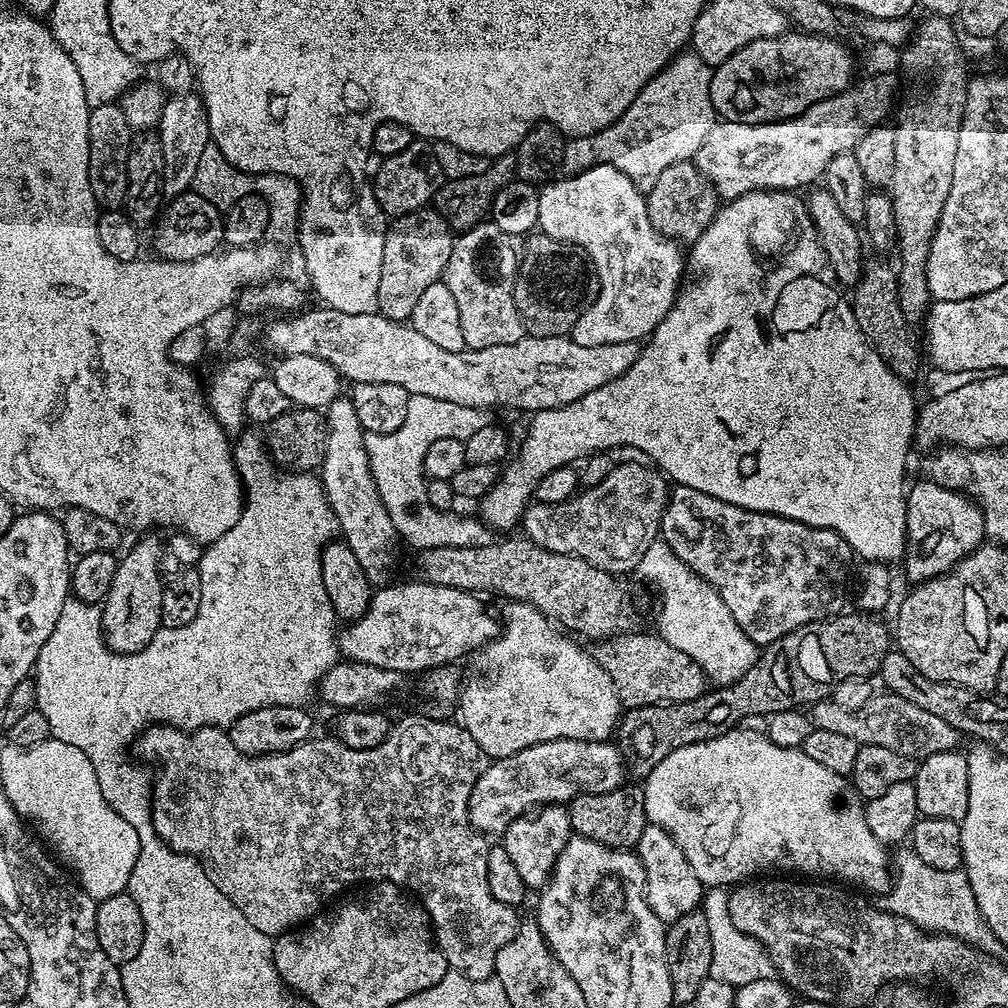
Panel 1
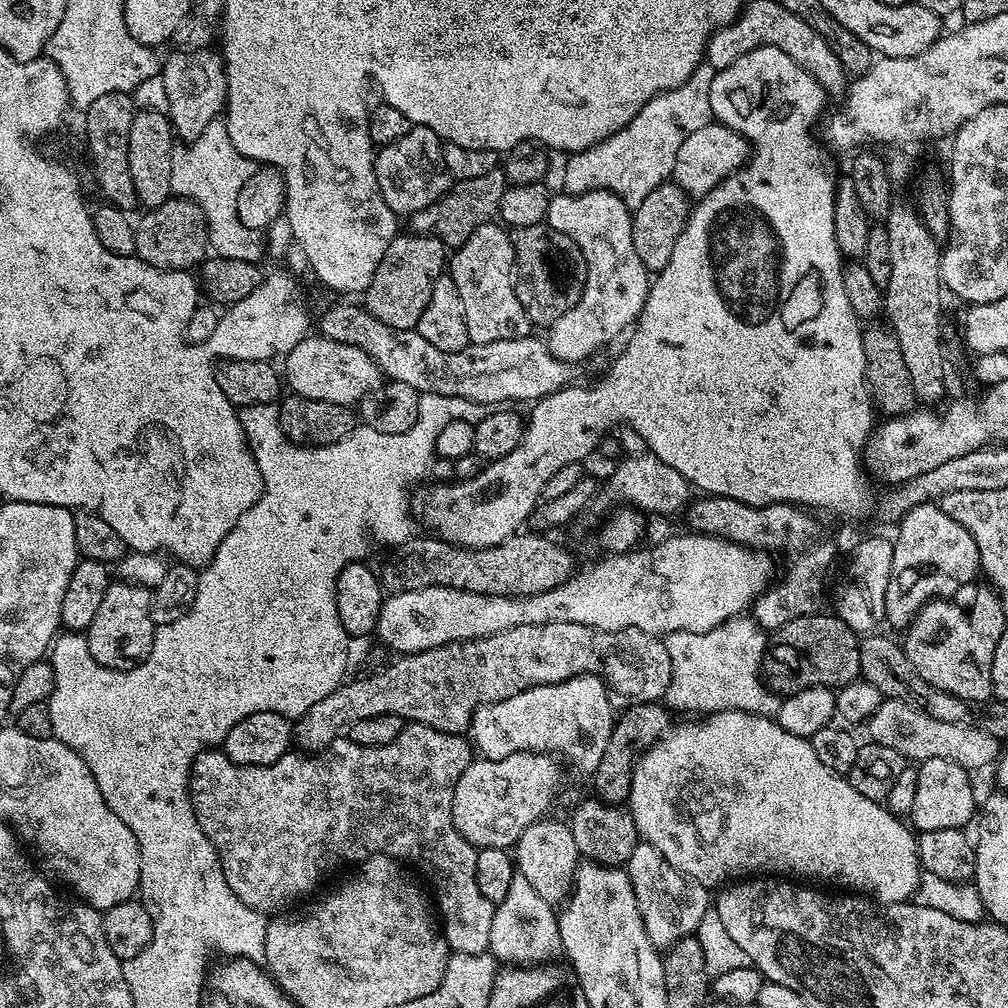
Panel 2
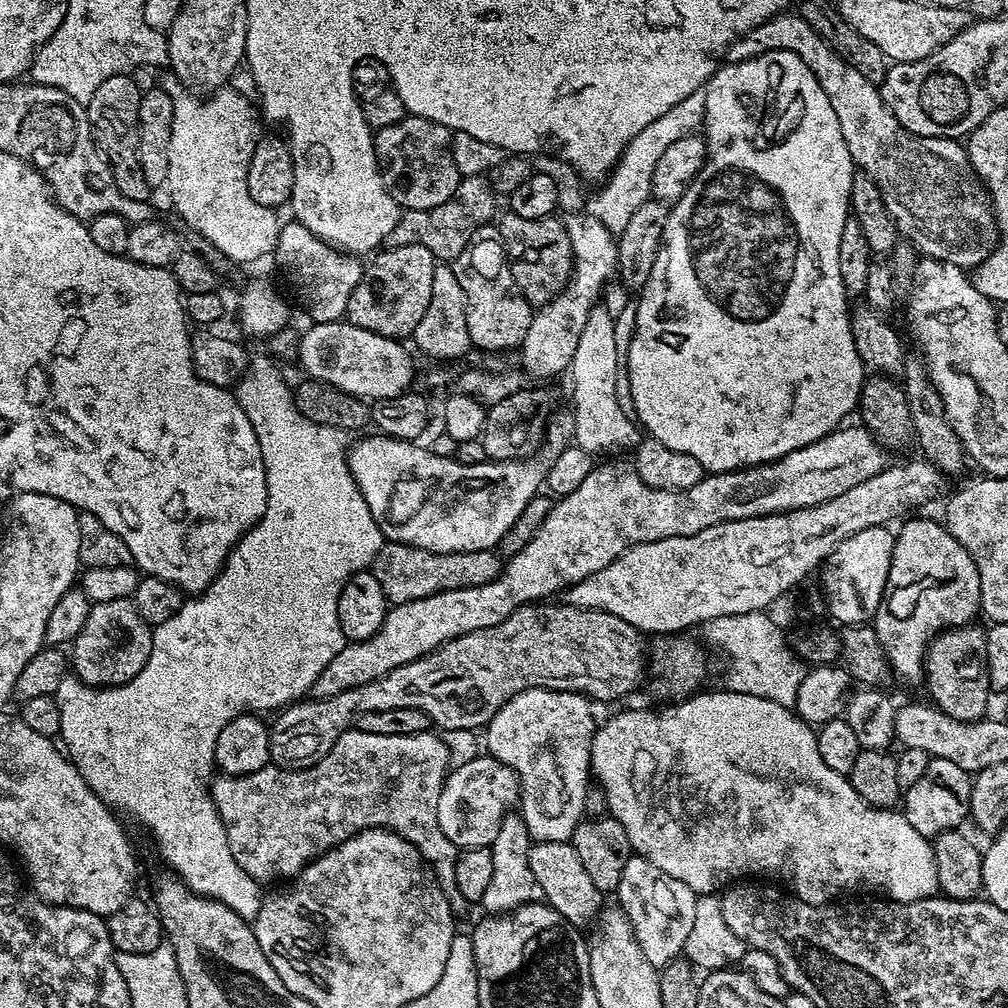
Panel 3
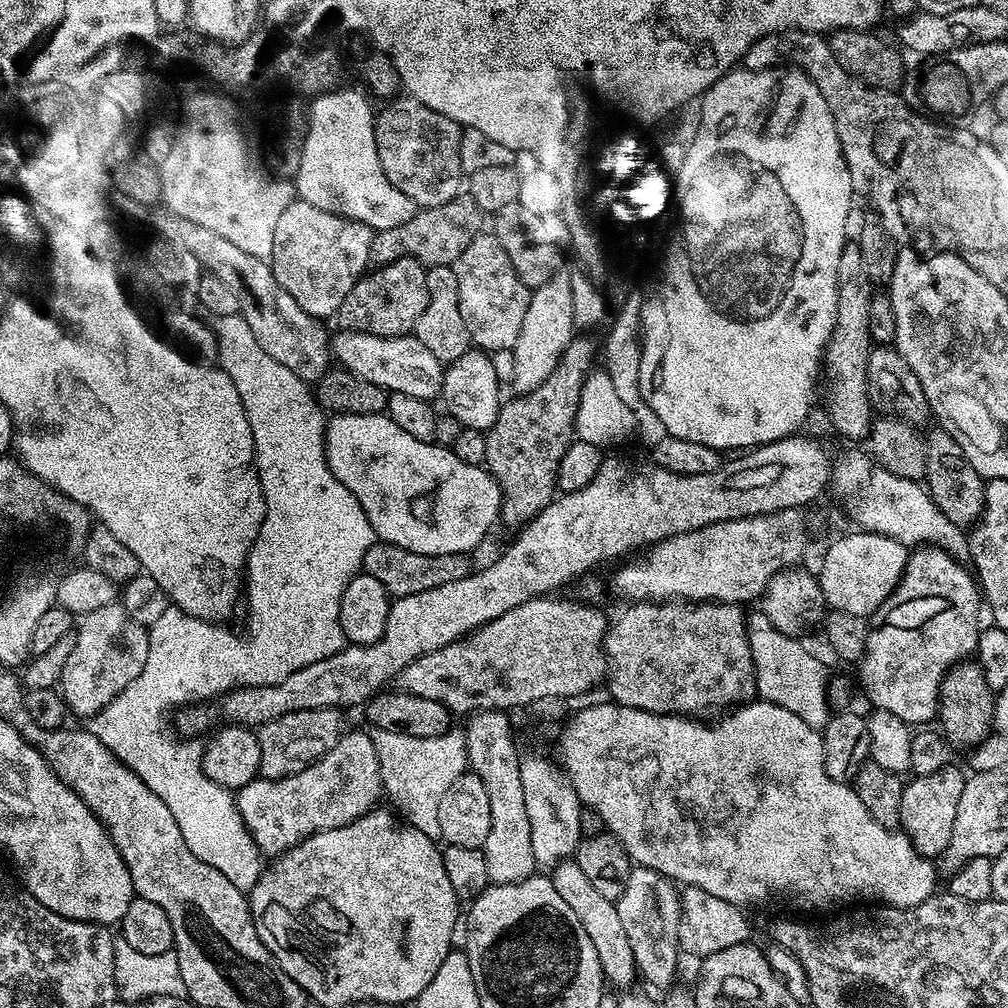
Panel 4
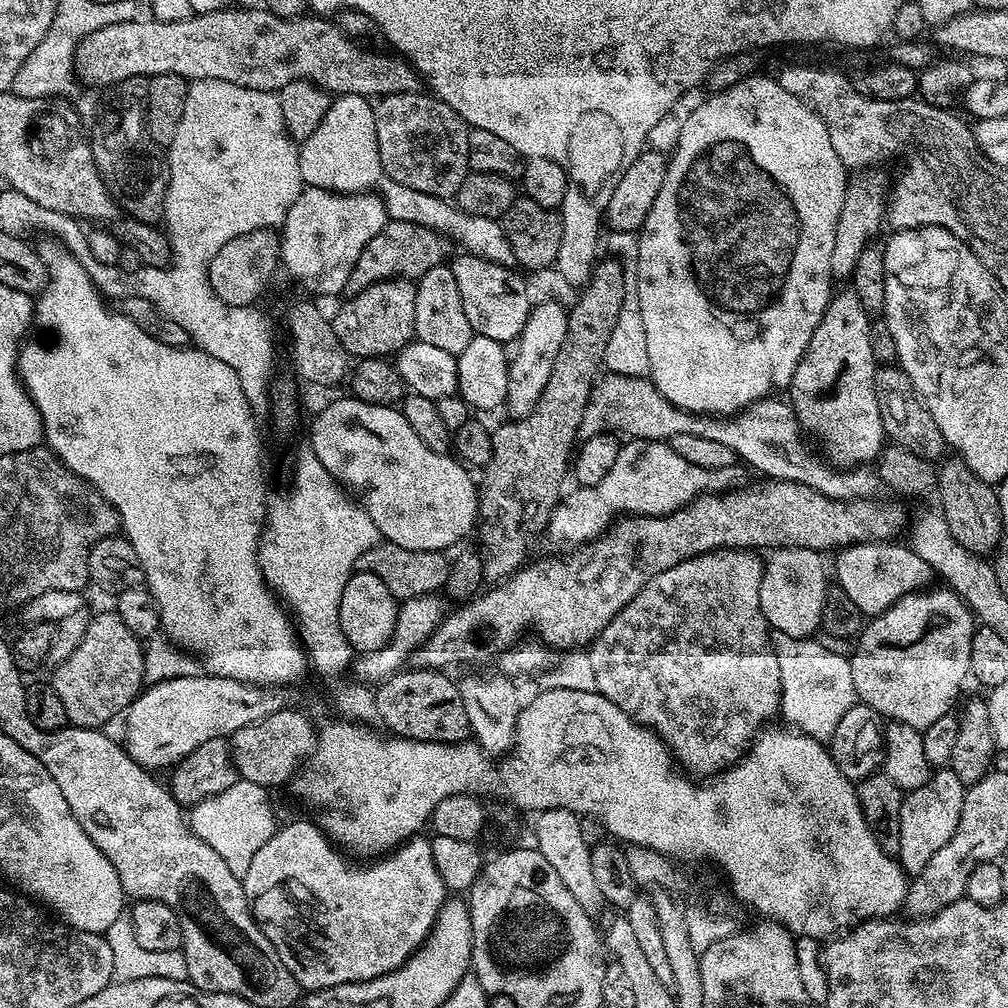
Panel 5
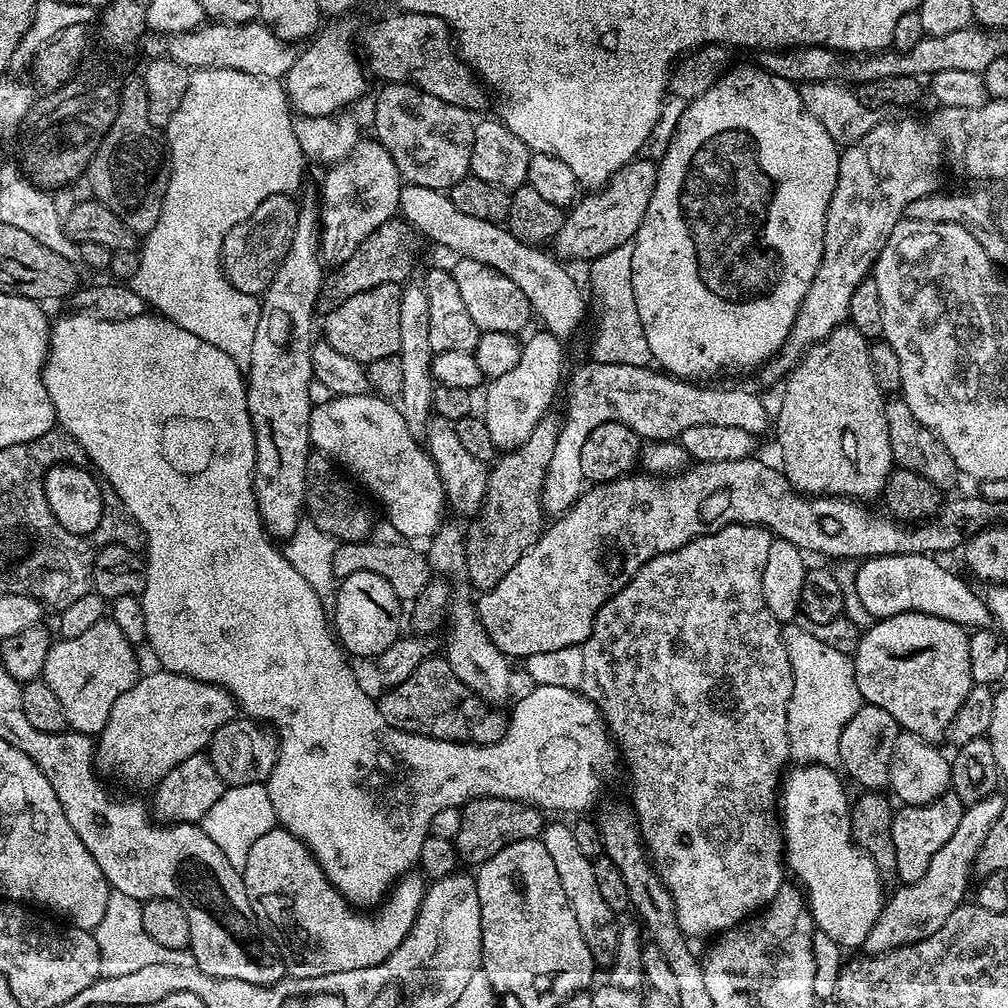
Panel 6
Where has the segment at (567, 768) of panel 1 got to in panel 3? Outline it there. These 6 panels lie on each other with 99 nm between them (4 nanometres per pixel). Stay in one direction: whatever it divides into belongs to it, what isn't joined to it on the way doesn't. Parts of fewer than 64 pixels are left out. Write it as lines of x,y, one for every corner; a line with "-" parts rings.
481,754
449,771
438,798
438,826
458,850
491,848
504,817
513,811
519,798
520,777
516,772
494,757

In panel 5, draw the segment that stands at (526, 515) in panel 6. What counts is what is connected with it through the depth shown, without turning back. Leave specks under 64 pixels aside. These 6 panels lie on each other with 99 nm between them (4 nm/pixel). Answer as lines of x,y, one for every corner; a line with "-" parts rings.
601,259
592,270
592,279
583,287
580,297
573,308
567,309
568,333
556,355
554,366
550,370
550,378
530,414
519,418
509,419
500,429
492,432
492,457
478,480
478,510
476,511
475,535
480,535
478,551
485,581
503,582
525,563
524,554
528,550
528,539
536,531
543,529
552,511
562,499
560,483
566,480
566,471
570,466
570,455
574,448
572,439
577,439
584,408
588,404
588,395
592,392
592,385
598,379
606,354
606,342
610,342
610,330
614,330
614,322
618,322
618,310
622,310
624,293
625,265
619,259

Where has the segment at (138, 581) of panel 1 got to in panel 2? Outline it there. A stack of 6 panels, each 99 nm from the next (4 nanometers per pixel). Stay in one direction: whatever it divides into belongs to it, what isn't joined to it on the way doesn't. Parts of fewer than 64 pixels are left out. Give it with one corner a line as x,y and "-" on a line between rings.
109,583
106,595
87,630
88,653
107,668
130,670
138,666
150,654
157,625
150,618
151,591
137,584

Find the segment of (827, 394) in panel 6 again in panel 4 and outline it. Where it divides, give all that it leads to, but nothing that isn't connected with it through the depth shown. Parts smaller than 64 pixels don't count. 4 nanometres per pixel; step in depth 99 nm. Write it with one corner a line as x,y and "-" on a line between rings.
848,242
845,243
842,250
842,258
838,258
838,310
836,311
836,325
832,331
832,337
828,340
828,347
824,350
823,367
826,369
826,380
828,376
828,416
832,419
832,424
844,436
849,436
852,440
860,440
869,435
872,431
872,422
874,419
874,409
872,404
868,401
868,383
866,382
866,366
868,365
868,356
872,353
874,347
872,339
870,338
870,302
874,295
874,285
870,274
866,274
866,265
862,258
862,250
859,243

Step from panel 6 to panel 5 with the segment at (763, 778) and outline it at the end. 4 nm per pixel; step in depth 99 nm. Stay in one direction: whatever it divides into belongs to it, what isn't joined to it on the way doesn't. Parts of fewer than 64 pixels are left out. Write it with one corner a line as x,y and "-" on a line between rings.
717,548
703,552
701,556
692,556
689,560
678,562
678,566
670,566
670,570
662,570
662,574
650,578
650,582
646,582
646,586
642,586
642,590
634,594
631,602
596,635
587,649
588,671
595,691
610,698
610,702
614,702
614,706
622,709
627,716
631,716
645,728
652,729
671,750
679,767
696,778
712,778
724,769
732,767
747,753
752,741
756,739
756,733
780,710
778,660
776,652
772,649
770,627
759,605
759,583
762,582
765,561
756,556
759,555
755,551
743,548

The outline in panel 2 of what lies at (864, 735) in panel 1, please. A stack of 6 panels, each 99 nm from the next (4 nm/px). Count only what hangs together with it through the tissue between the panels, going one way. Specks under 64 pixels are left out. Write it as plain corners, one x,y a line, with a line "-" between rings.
885,698
878,706
878,710
874,710
874,714
866,722
868,728
867,739
874,744
881,744
890,750
898,750
898,754
902,754
905,761
923,762
930,758
946,758
946,762
958,762
958,766
969,770
975,768
984,768
995,765
1002,755
1001,737
990,734
987,727
976,725
976,722
963,724
962,722
938,722
938,718
930,718
930,714
926,714
922,710
918,710
907,700
889,700

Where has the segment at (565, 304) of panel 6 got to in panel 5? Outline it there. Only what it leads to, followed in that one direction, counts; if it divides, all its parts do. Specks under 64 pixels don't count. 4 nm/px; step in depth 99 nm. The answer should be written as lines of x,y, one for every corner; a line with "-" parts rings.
392,190
396,192
383,193
384,209
388,212
389,220
414,222
418,226
432,228
436,232
449,237
453,245
461,244
465,253
486,258
490,262
498,262
507,268
516,264
514,250
504,233
504,226
500,220
478,218
474,214
465,214
452,202
429,202
424,198
414,198
413,193
407,190

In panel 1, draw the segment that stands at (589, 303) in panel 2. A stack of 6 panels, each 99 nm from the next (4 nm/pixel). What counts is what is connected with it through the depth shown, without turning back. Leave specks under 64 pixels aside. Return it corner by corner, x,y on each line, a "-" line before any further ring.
599,164
590,170
582,170
582,174
565,175
564,180
560,179
553,179
540,188
540,197
538,198
539,231
544,232
558,242
574,244
577,248
581,248
588,255
588,259
592,261
593,269
600,279
600,293
597,294
595,302
582,314
582,318
578,318
578,322
572,327
570,339
578,342
578,346
602,346
610,342
630,342
631,340
647,341
652,331
658,326
658,322
662,322
668,311
672,309
672,304
676,300
678,289
682,284
680,279
683,278
684,272
686,273
686,256
681,245
675,240
667,240
665,236
658,234
658,230
654,230
654,226
648,217
648,202
645,193
641,192
638,186
634,186
634,182
630,182
630,178
626,178
626,174
622,174
622,170
614,170
614,166
609,164

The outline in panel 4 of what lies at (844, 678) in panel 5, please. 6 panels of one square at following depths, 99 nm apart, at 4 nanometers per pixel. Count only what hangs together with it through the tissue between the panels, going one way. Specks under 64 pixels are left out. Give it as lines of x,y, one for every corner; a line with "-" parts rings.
756,610
753,616
751,613
747,617
747,621
750,650
756,667
756,690
759,699
774,702
778,706
790,710
790,714
798,714
798,718
802,718
802,722
806,722
811,728
822,730
827,726
830,715
830,697
828,694
830,672
824,669
823,662
806,645
799,644
802,642
797,637
787,636
782,634
781,630
776,630
762,611

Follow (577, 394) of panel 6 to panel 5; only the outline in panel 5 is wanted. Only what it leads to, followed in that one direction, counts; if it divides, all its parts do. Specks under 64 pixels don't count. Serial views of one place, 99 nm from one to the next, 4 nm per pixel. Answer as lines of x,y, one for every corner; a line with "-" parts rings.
604,374
592,385
578,432
581,437
587,438
597,436
599,432
615,430
617,433
629,432
629,437
649,442
668,442
674,434
698,434
702,438
714,438
714,442
722,442
722,446
730,446
733,457
740,459
741,456
749,469
757,468
764,472
760,474
773,480
789,480
810,486
810,490
818,490
818,494
826,494
826,498
831,500
863,500
876,496
876,487
879,489
882,481
873,469
871,472
871,467
852,466
844,470
848,472
828,468
826,461
819,460
804,445
805,437
791,403
784,398
776,399
755,400
735,414
693,414
671,404
652,385
651,379

